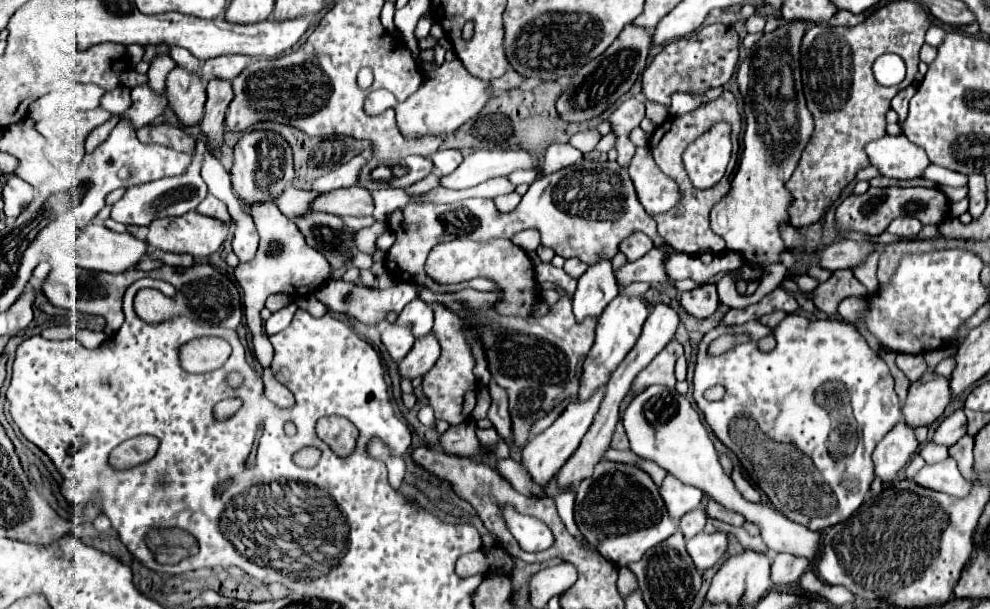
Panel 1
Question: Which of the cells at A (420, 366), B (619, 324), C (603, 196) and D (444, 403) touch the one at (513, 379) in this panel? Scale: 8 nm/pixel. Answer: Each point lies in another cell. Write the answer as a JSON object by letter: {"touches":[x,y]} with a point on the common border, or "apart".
{"A":"apart","B":{"touches":[586,356]},"C":{"touches":[435,291]},"D":{"touches":[452,311]}}

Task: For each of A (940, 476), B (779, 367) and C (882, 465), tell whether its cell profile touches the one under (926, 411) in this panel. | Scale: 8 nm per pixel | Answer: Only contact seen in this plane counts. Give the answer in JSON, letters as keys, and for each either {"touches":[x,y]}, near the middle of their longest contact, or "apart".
{"A":"apart","B":{"touches":[901,412]},"C":{"touches":[907,423]}}

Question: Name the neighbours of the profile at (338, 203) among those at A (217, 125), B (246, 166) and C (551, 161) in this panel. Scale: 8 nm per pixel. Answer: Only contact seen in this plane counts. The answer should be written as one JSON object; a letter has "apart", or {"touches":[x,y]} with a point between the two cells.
{"A":"apart","B":"apart","C":"apart"}

